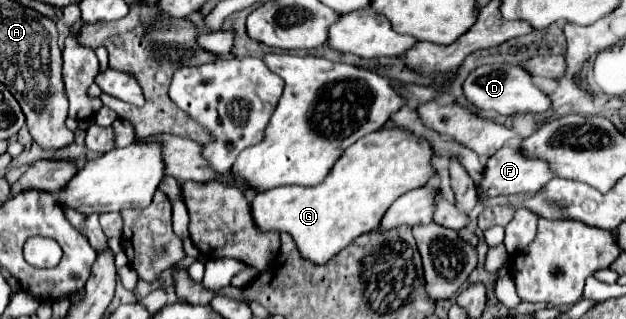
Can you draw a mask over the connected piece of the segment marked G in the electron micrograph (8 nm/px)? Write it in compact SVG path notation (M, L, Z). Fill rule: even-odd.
M381 128L347 148L321 184L311 188L279 186L259 192L251 204L253 220L265 232L289 232L303 258L325 264L357 236L375 230L399 196L425 186L437 174L433 156L427 138L403 128Z

